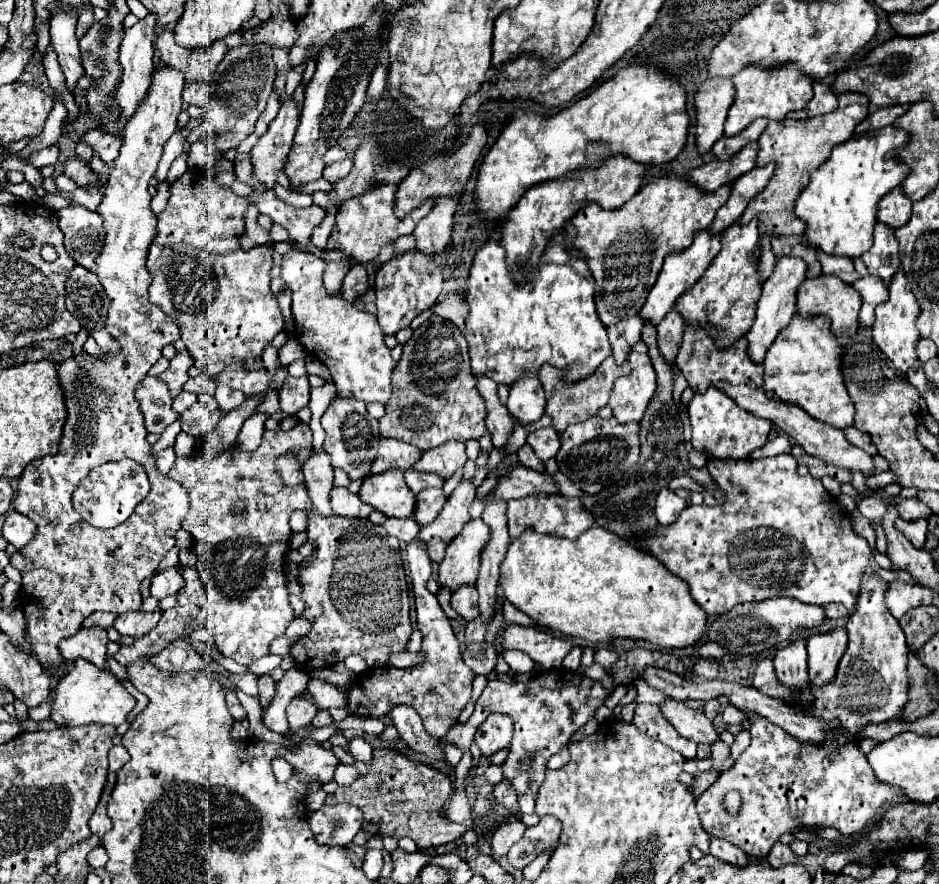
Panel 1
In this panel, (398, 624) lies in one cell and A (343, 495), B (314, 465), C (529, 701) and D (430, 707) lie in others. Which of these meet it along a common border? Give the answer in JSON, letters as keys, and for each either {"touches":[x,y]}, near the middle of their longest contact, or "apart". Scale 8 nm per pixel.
{"A":{"touches":[350,519]},"B":{"touches":[321,515]},"C":"apart","D":{"touches":[378,665]}}

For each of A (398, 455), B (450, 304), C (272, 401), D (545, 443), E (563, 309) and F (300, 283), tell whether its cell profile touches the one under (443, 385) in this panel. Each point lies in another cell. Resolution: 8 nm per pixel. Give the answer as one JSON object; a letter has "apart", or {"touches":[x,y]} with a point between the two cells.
{"A":{"touches":[404,441]},"B":{"touches":[449,321]},"C":"apart","D":"apart","E":{"touches":[468,355]},"F":{"touches":[391,383]}}

